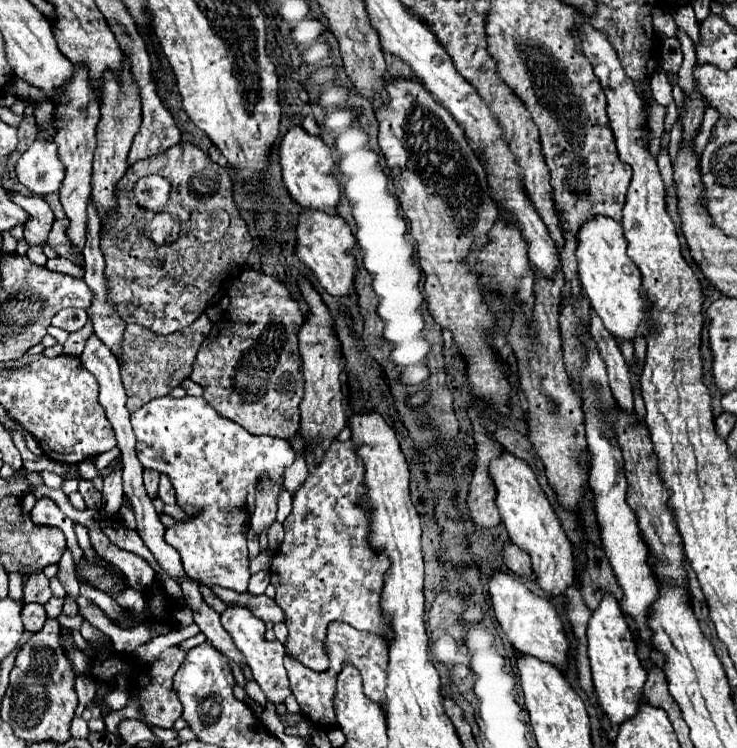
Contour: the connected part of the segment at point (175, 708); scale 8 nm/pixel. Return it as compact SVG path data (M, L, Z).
M171 647L157 655L143 673L149 677L149 683L141 691L129 689L131 695L137 695L139 699L139 711L143 715L143 721L153 727L171 729L173 723L181 717L181 701L177 699L173 691L173 675L185 661L185 651Z

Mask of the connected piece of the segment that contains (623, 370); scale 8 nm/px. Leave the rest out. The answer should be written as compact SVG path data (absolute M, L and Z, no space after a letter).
M591 311L591 337L597 341L597 347L601 351L601 357L607 365L607 373L609 373L609 385L613 389L613 395L617 397L617 403L625 409L625 411L633 411L633 391L631 391L631 379L629 379L629 367L621 355L619 345L615 343L615 339L611 337L611 333L607 333L607 329L603 327L601 319L597 317L595 311Z

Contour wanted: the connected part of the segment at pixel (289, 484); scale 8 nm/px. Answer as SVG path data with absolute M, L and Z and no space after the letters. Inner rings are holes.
M297 455L297 457L295 457L295 461L293 461L293 465L291 465L289 469L285 469L283 485L285 485L285 489L287 489L287 491L295 493L295 491L303 485L303 481L305 481L305 479L307 479L307 465L305 465L303 455Z

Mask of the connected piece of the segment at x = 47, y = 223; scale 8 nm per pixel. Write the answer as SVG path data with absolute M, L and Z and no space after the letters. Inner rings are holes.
M11 191L9 197L13 197L13 203L21 205L29 213L29 221L25 223L25 239L31 247L39 245L43 247L47 241L47 235L53 225L53 211L41 197L25 197L21 193Z

